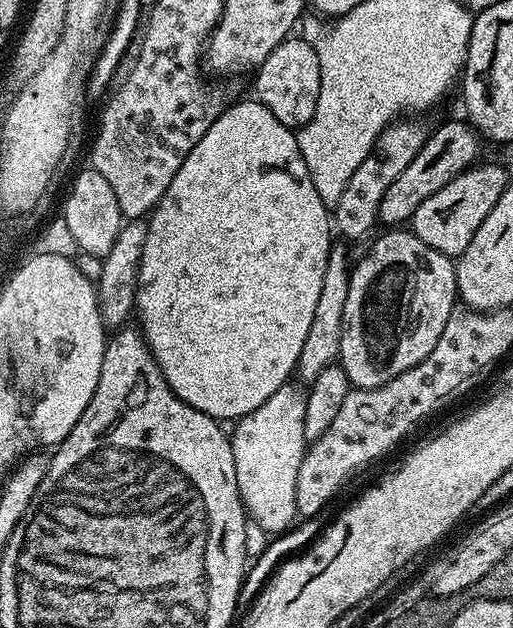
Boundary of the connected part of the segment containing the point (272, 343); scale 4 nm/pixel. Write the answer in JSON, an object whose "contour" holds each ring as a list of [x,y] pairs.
{"contour":[[[258,100],[237,102],[234,106],[233,103],[226,105],[215,124],[207,128],[199,144],[195,144],[191,152],[187,152],[187,160],[183,160],[179,172],[175,172],[175,180],[167,184],[167,192],[163,192],[163,196],[157,201],[157,207],[148,215],[147,225],[149,231],[147,240],[143,240],[135,301],[135,318],[141,321],[141,335],[145,337],[153,359],[159,364],[171,392],[175,392],[179,400],[218,420],[223,417],[241,419],[245,414],[259,408],[276,389],[286,385],[296,371],[299,352],[303,352],[303,340],[307,340],[311,320],[315,317],[315,307],[323,285],[323,271],[327,269],[329,259],[331,210],[323,204],[323,200],[319,200],[319,192],[315,192],[315,184],[311,184],[311,172],[307,172],[307,164],[303,164],[296,133],[281,124]]]}

